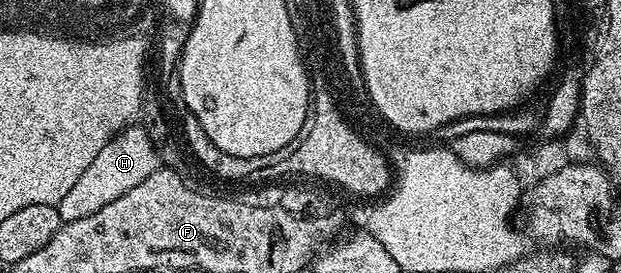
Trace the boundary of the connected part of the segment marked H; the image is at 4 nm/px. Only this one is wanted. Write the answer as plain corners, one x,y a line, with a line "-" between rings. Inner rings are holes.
128,125
112,137
89,161
85,168
85,173
77,177
77,182
65,197
61,197
58,203
59,217
62,222
77,221
80,217
90,217
92,213
97,213
97,209
102,209
104,205
110,205
112,201
117,201
117,197
122,197
124,193
129,193
129,189
134,189
149,177
149,173
158,171
161,166
159,151
150,140
149,133
142,125

